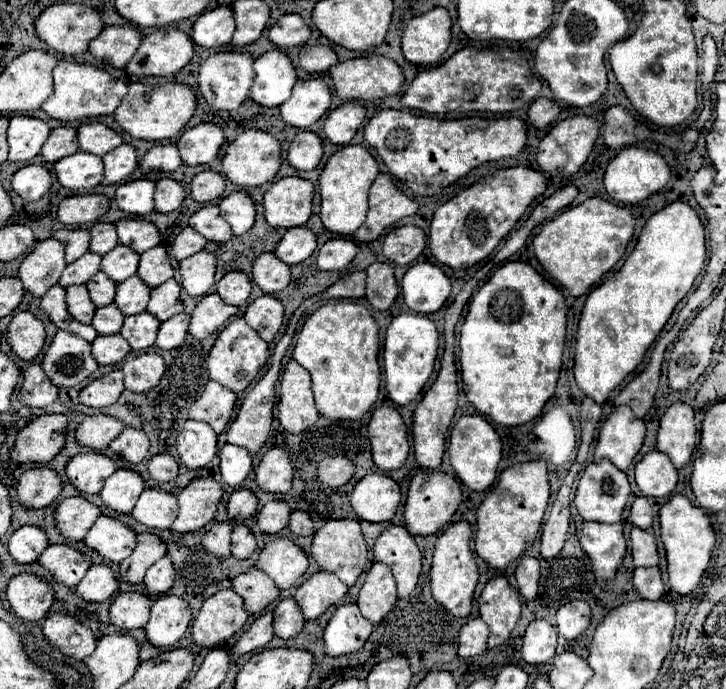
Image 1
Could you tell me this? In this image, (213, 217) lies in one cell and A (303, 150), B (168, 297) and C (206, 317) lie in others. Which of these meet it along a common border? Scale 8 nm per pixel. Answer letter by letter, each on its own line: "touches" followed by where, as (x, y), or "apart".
A: apart
B: apart
C: apart

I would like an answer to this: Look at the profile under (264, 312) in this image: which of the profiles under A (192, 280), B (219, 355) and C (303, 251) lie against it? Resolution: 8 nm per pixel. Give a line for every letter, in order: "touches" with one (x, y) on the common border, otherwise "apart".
A: apart
B: touches (254, 330)
C: apart

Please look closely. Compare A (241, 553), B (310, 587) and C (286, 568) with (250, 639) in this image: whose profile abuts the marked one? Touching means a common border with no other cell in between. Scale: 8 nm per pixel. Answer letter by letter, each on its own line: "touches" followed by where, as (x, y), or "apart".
A: apart
B: apart
C: apart

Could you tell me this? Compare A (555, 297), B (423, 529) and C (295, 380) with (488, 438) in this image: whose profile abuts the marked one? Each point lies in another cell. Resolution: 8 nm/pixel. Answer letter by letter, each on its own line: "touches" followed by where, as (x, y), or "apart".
A: touches (486, 418)
B: touches (458, 481)
C: apart

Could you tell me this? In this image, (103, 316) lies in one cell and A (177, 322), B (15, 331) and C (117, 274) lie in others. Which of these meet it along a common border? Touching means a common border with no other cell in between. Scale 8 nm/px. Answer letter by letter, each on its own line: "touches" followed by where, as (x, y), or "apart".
A: apart
B: apart
C: apart

